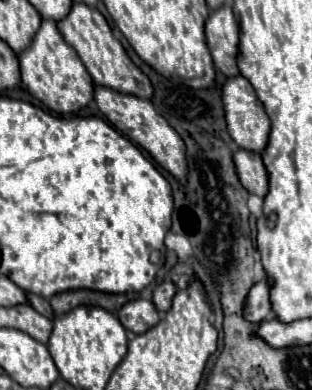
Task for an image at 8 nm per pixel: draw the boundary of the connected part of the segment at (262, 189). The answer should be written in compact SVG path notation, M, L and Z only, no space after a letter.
M238 150L234 154L234 164L236 164L238 178L240 178L242 186L250 194L264 198L268 192L268 172L266 172L266 166L262 162L262 156L256 152Z

